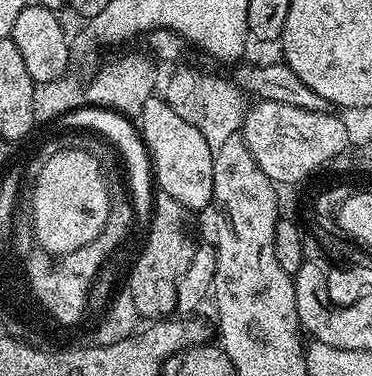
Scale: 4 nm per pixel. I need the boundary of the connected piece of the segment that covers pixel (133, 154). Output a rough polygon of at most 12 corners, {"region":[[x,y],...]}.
{"region":[[84,106],[61,116],[117,151],[134,223],[153,217],[151,154],[125,114]]}

